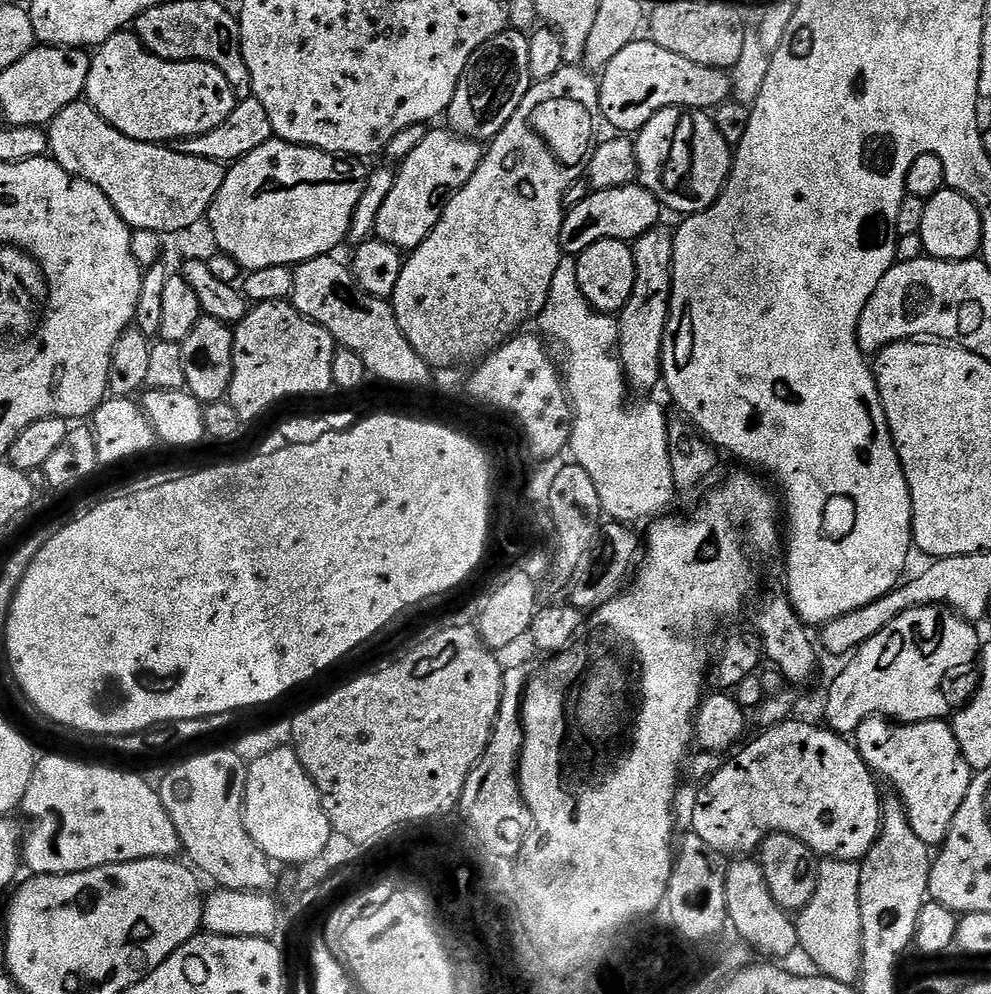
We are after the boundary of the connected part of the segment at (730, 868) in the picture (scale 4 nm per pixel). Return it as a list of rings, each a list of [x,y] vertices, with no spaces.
[[[736,858],[726,868],[726,910],[728,922],[749,943],[755,953],[764,958],[788,956],[798,948],[796,920],[785,909],[779,908],[768,889],[764,867],[752,858]]]

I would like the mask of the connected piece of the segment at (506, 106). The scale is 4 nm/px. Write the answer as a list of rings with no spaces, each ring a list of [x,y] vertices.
[[[508,30],[483,44],[470,58],[468,69],[458,82],[454,102],[446,113],[451,131],[477,142],[490,142],[514,118],[514,110],[522,106],[522,98],[533,86],[530,74],[528,36],[523,31]]]

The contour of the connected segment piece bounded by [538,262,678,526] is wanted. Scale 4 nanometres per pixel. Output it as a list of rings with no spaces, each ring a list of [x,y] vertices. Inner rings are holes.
[[[561,262],[558,270],[554,270],[546,306],[538,317],[539,324],[539,331],[545,337],[553,336],[557,346],[561,348],[559,359],[562,361],[562,379],[568,401],[572,404],[571,459],[580,464],[586,474],[590,474],[590,479],[598,490],[603,515],[627,526],[643,525],[663,517],[671,509],[668,507],[671,506],[672,499],[675,501],[678,496],[674,474],[670,470],[669,417],[664,414],[663,406],[655,404],[652,398],[637,399],[640,400],[637,404],[628,401],[630,389],[624,379],[624,368],[620,365],[618,355],[620,326],[617,317],[590,306],[578,286],[575,263]]]

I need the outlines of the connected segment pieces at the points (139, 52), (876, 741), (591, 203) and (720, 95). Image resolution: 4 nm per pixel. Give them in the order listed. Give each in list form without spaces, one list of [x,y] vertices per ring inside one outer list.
[[[135,31],[115,32],[112,37],[99,45],[91,53],[92,65],[86,78],[84,96],[86,103],[104,119],[114,126],[126,138],[134,138],[147,144],[167,145],[169,142],[188,140],[191,136],[201,136],[214,126],[222,126],[226,118],[237,106],[236,89],[232,87],[226,74],[213,64],[203,64],[201,60],[163,60],[149,52]]]
[[[882,716],[866,718],[854,734],[860,757],[881,781],[889,780],[895,795],[908,812],[910,830],[929,846],[939,846],[950,834],[954,814],[972,785],[972,767],[966,762],[947,719],[923,720],[917,724],[893,722]]]
[[[639,182],[605,192],[589,191],[586,199],[564,213],[560,231],[561,253],[568,258],[581,256],[589,246],[599,240],[634,242],[661,223],[660,212],[662,213],[662,205],[659,198]]]
[[[637,38],[630,46],[622,46],[599,77],[599,115],[620,134],[636,134],[664,108],[715,110],[732,96],[732,77],[725,69],[698,66],[682,54],[662,50],[651,38]]]

